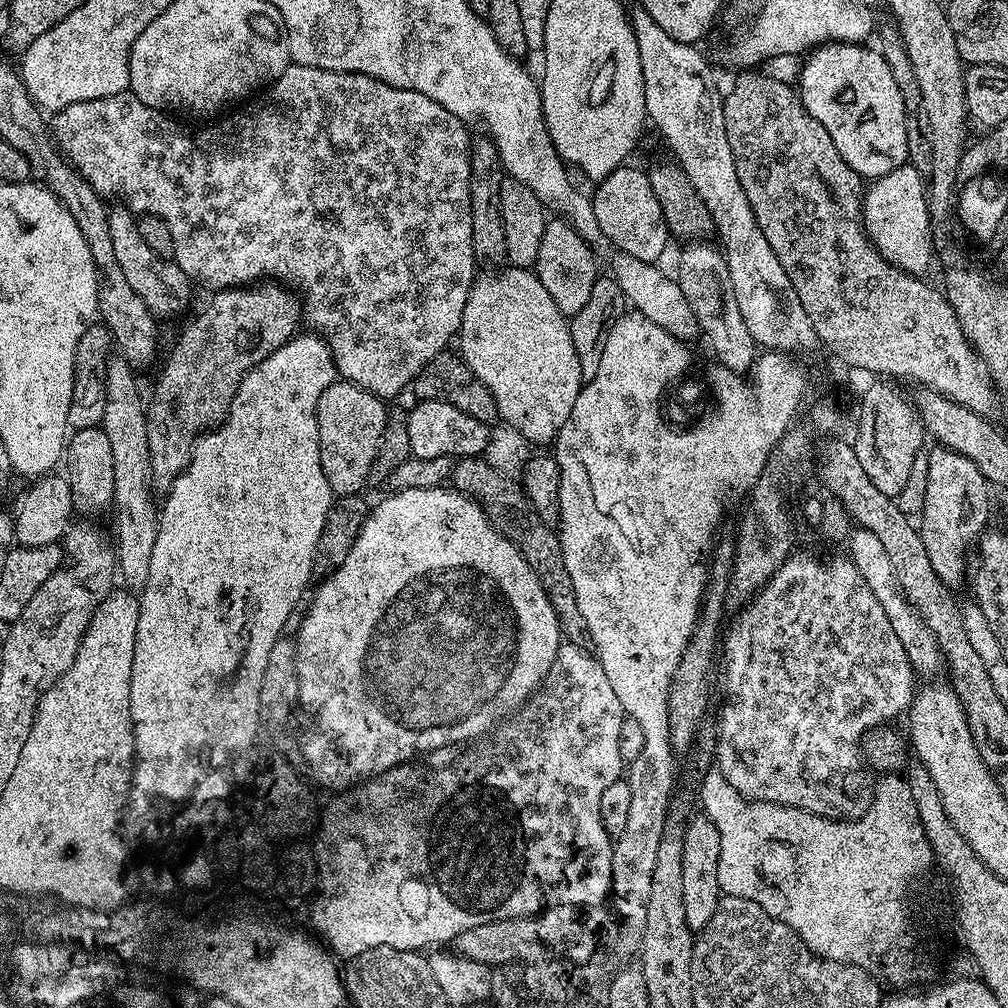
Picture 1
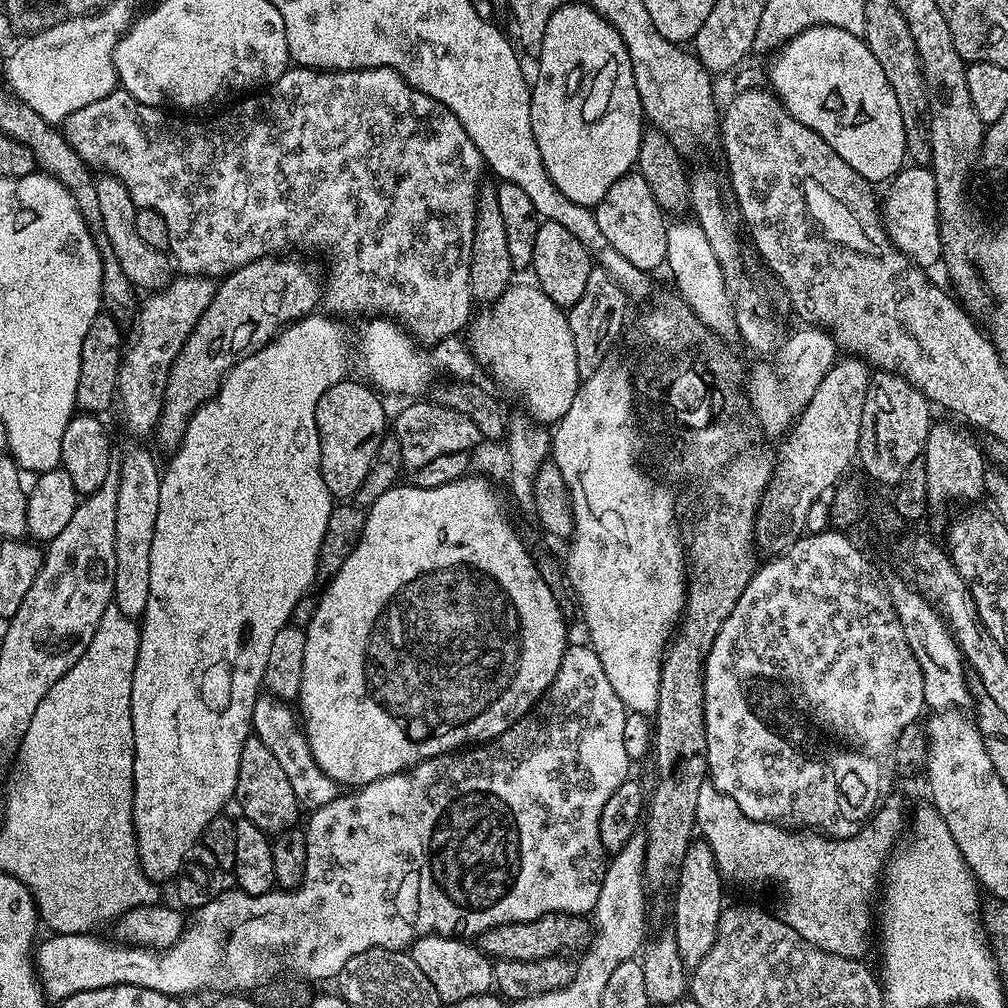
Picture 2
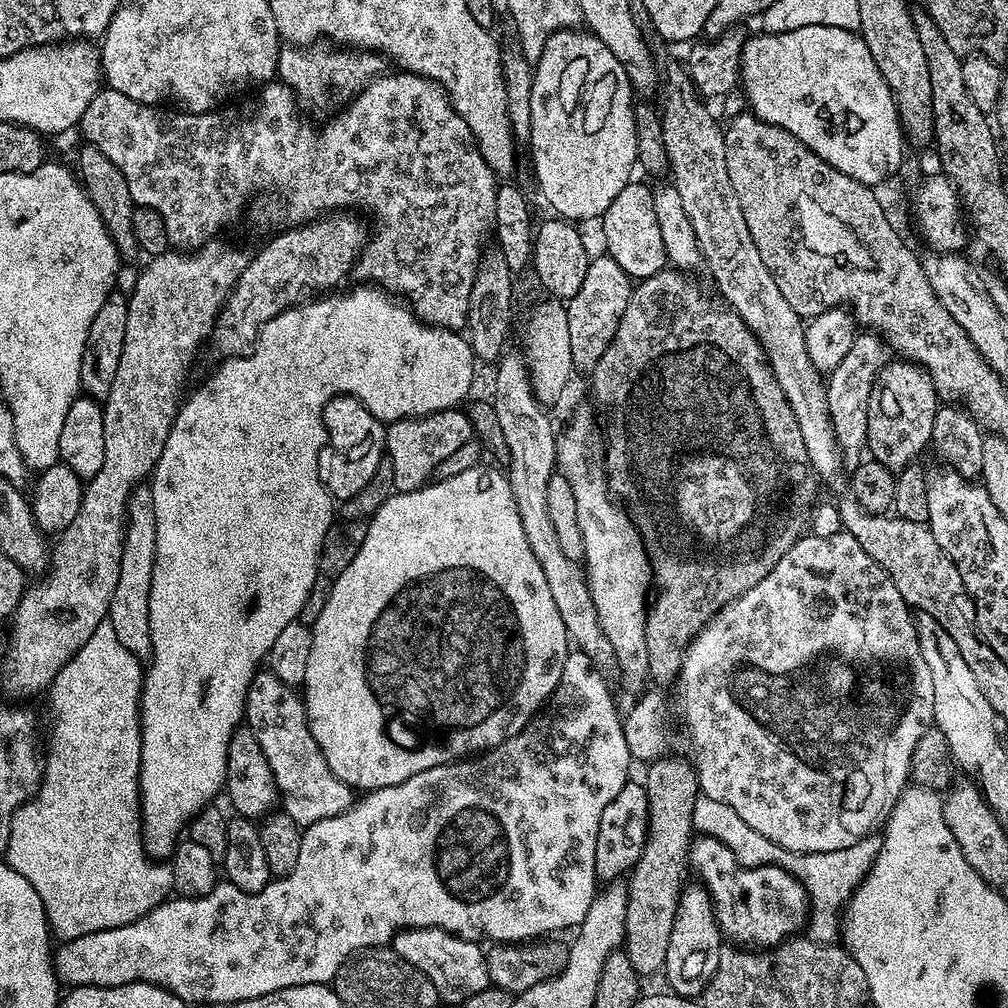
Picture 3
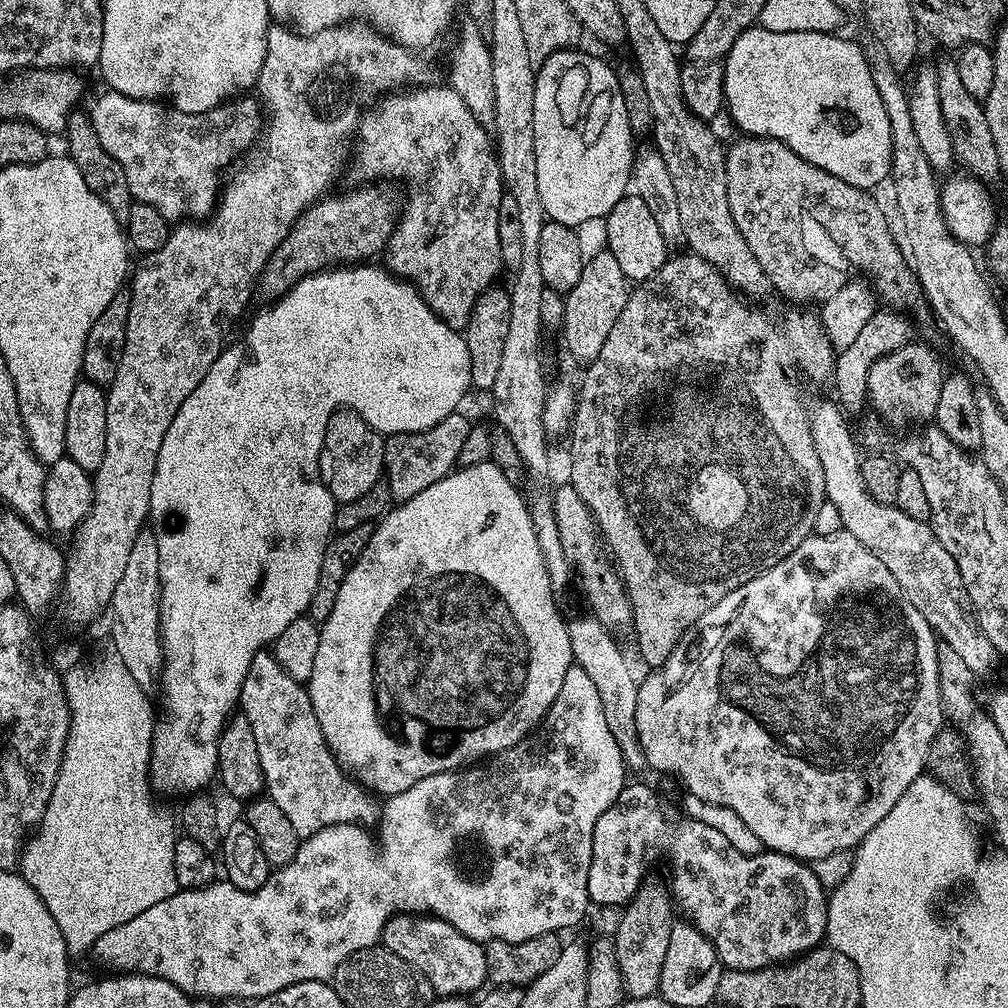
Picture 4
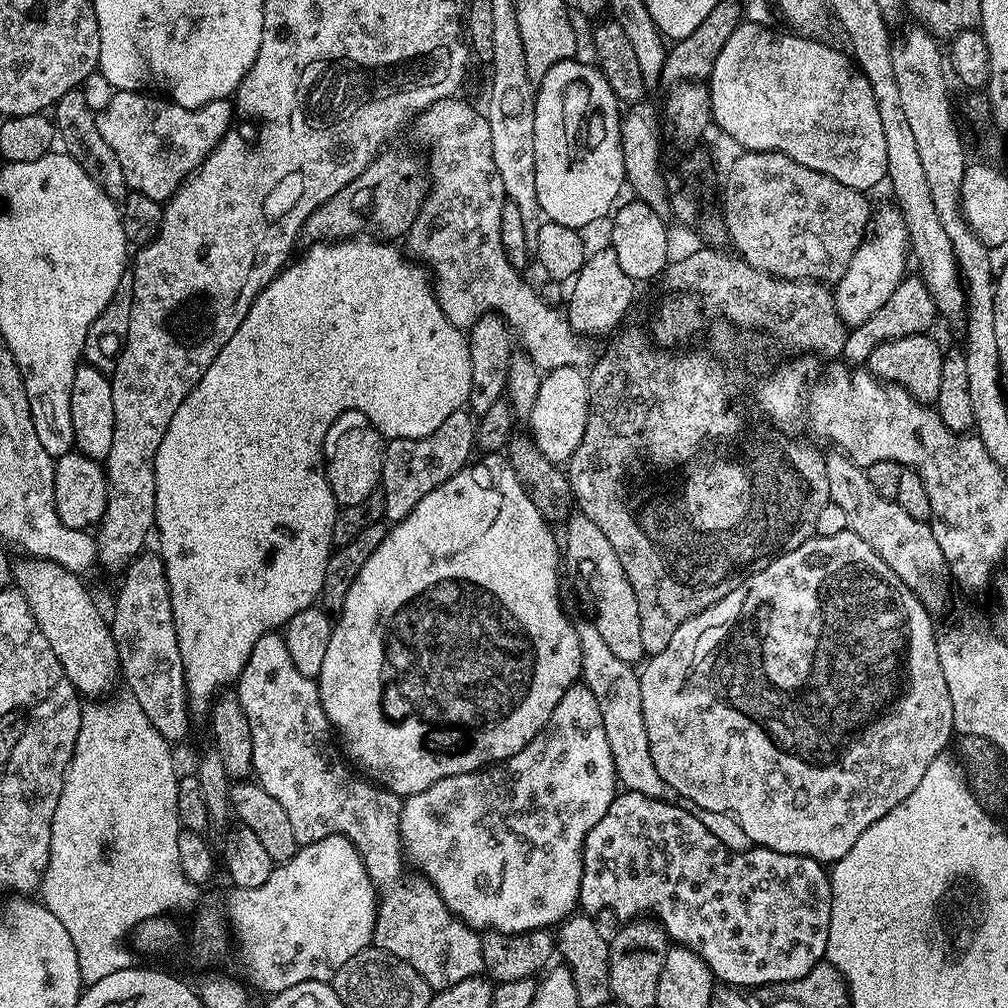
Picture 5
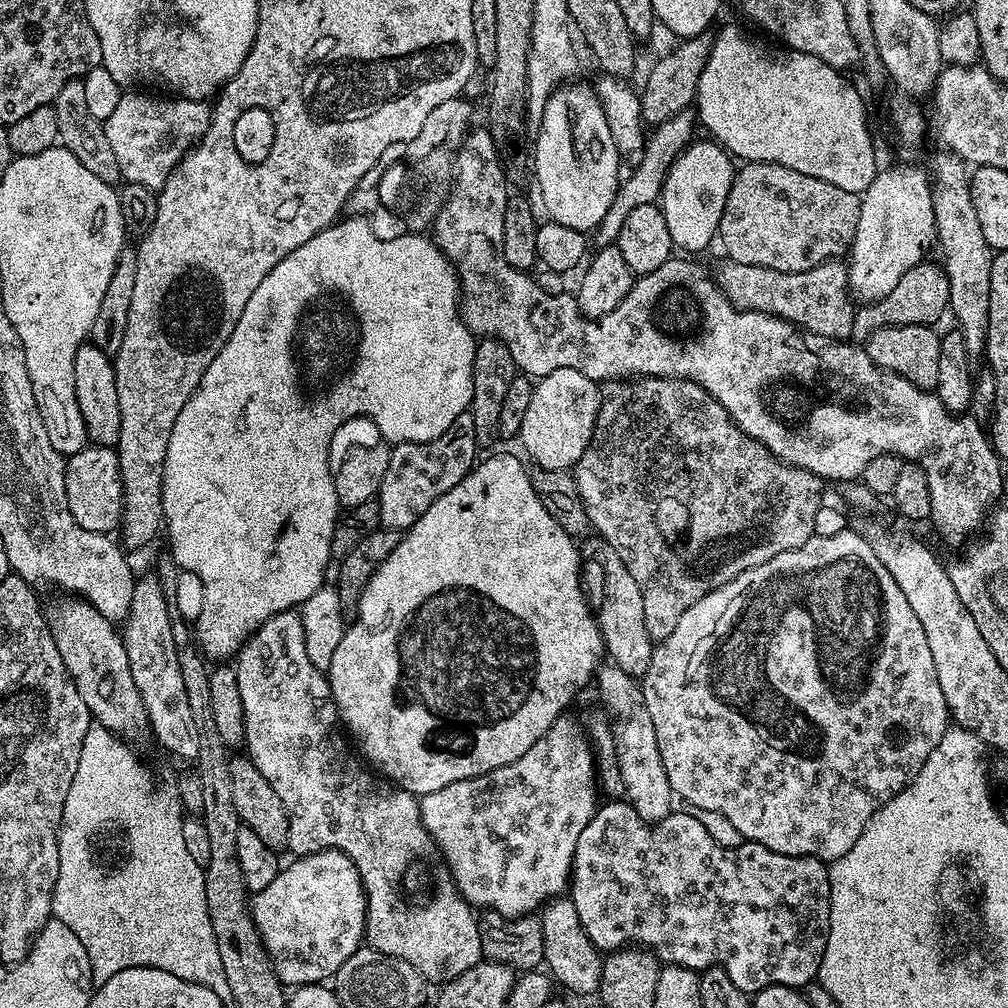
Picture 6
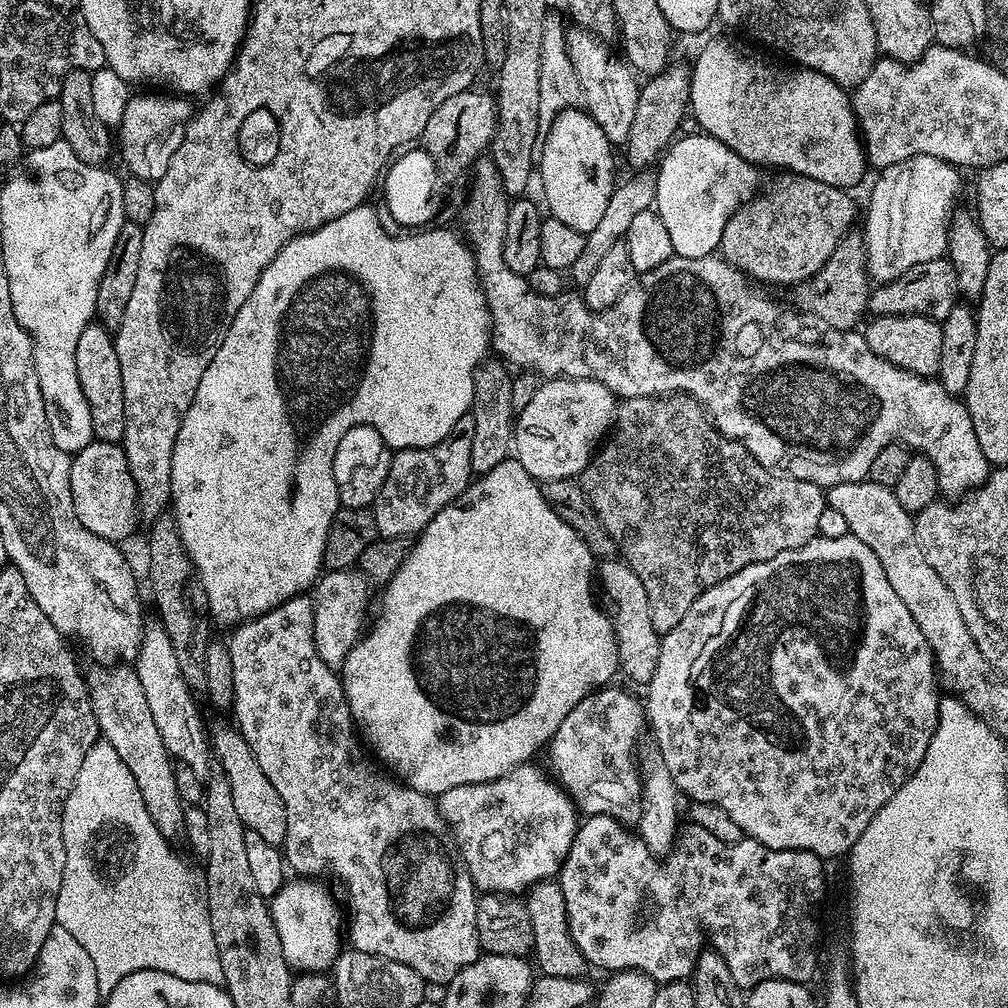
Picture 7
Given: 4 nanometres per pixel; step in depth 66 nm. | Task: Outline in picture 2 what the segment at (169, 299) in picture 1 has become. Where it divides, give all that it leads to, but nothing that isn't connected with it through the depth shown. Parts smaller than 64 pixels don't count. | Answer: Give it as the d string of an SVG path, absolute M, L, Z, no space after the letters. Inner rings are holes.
M100 174L95 177L98 190L98 206L102 213L102 230L106 230L106 238L110 238L110 250L114 250L114 258L118 258L118 266L122 266L122 274L137 290L159 290L168 283L170 260L165 253L142 242L135 233L135 216L137 212L134 198L130 198L130 190L117 176Z

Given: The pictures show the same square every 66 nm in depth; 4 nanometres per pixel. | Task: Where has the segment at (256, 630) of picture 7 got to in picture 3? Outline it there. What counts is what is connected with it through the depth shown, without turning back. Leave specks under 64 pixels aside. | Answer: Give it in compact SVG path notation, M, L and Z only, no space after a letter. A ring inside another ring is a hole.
M257 672L246 694L244 720L254 738L258 738L266 762L270 762L282 811L294 818L296 824L307 826L322 818L342 814L354 803L354 792L346 782L338 779L330 766L326 766L326 758L322 758L322 750L318 742L314 742L314 734L310 734L303 699L292 692L295 691L273 672ZM406 928L394 937L390 947L434 982L434 990L443 1003L445 1000L459 1006L466 998L474 998L474 994L482 994L482 990L490 987L486 952L475 940L464 940L441 928Z

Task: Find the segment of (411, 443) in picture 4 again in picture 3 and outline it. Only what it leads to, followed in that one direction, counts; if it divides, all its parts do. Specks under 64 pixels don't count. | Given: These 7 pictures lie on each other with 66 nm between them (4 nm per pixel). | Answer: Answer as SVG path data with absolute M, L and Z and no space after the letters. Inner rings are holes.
M459 407L447 408L434 414L425 416L411 416L405 420L391 421L384 430L384 451L386 462L394 470L394 489L396 492L413 492L423 488L436 475L436 468L454 454L454 450L460 449L467 440L473 439L472 420L467 411Z

